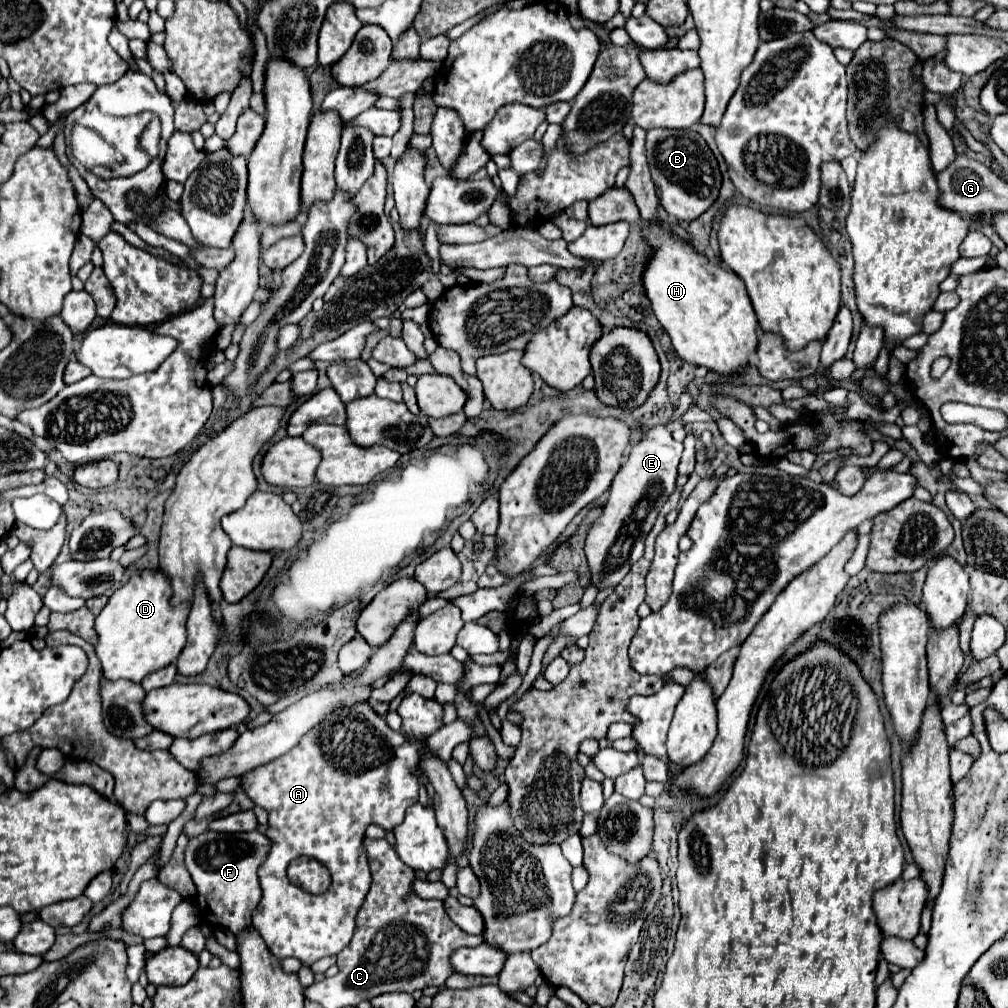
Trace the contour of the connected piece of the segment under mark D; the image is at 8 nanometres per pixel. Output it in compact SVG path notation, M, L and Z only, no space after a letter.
M131 568L129 580L111 594L107 606L95 618L95 630L99 634L95 650L105 678L141 682L143 676L177 660L187 642L185 622L191 612L191 602L173 606L171 596L171 582L161 568Z

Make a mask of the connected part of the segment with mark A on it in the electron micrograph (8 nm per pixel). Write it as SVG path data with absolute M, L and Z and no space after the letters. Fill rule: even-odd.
M361 702L351 710L341 710L339 714L331 714L331 718L323 718L323 722L315 726L311 734L305 734L299 746L283 754L283 758L275 758L275 762L259 766L259 770L241 774L241 788L247 798L269 814L265 836L271 840L271 848L267 860L259 866L263 898L253 912L253 928L263 936L277 958L295 956L305 966L311 966L323 956L339 954L339 950L351 942L355 916L371 886L371 870L363 844L365 828L377 824L383 830L393 830L403 822L405 810L419 800L419 784L411 772L411 754L415 754L415 744L401 732L391 730L369 702ZM297 856L311 856L327 866L331 872L331 886L327 892L319 896L307 894L289 882L287 866Z

